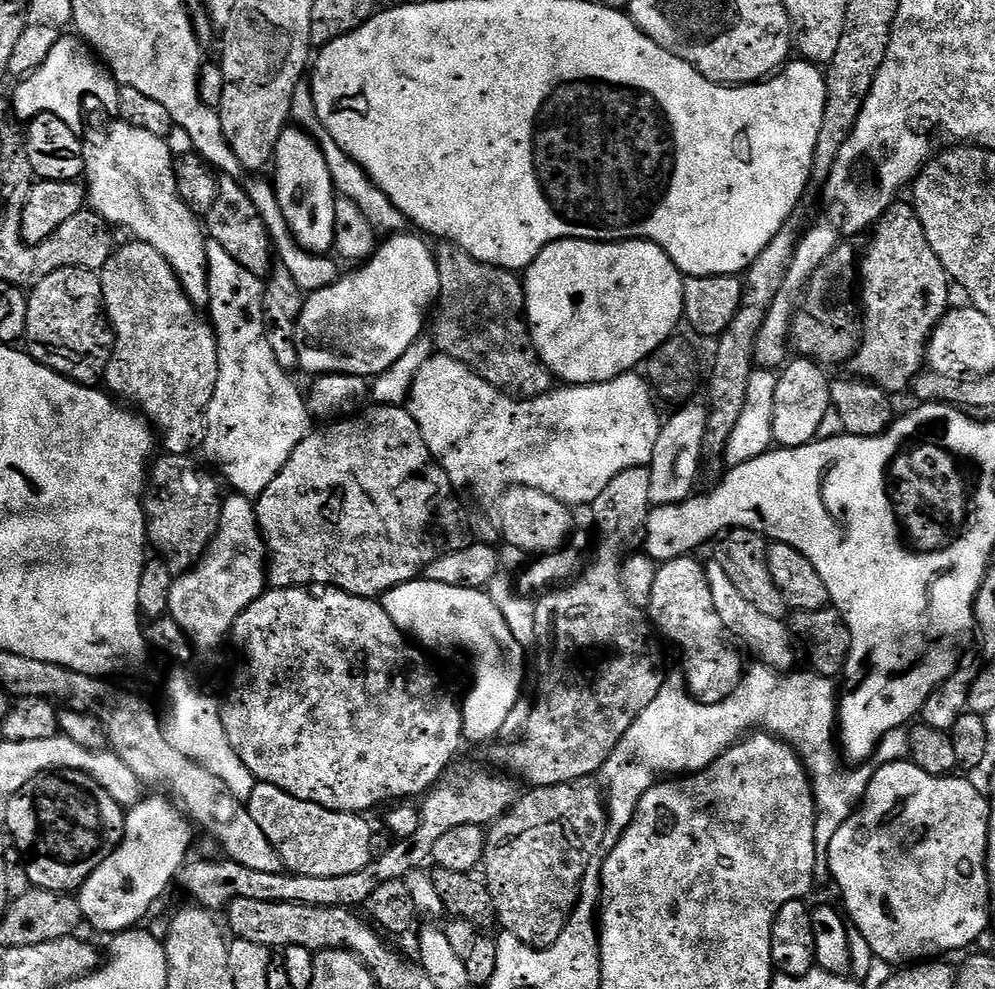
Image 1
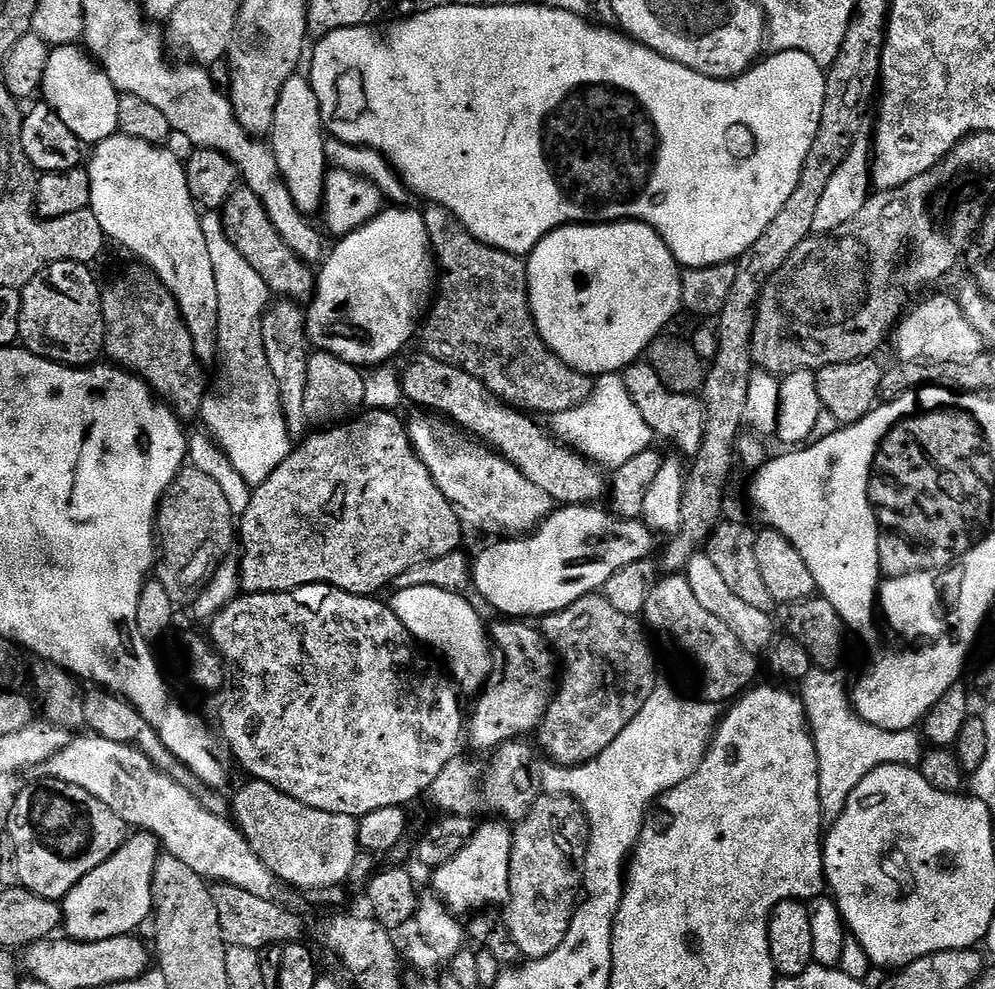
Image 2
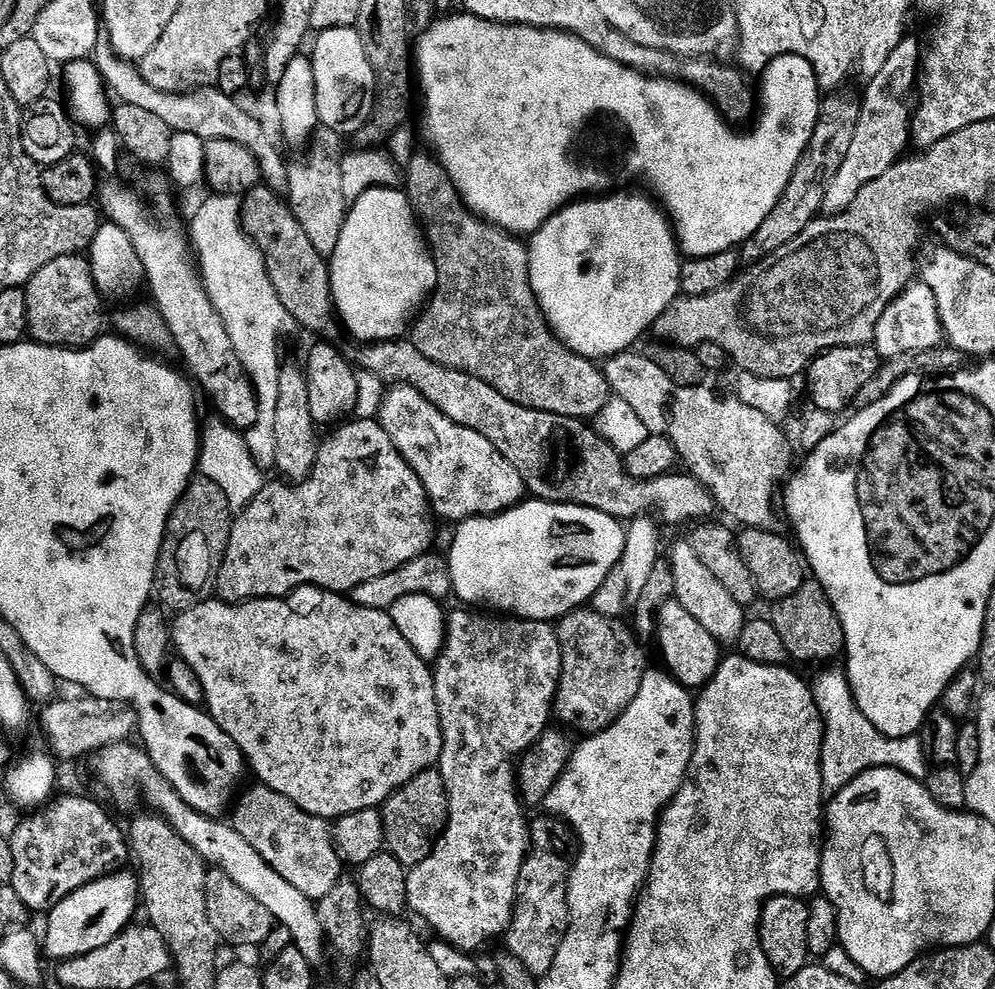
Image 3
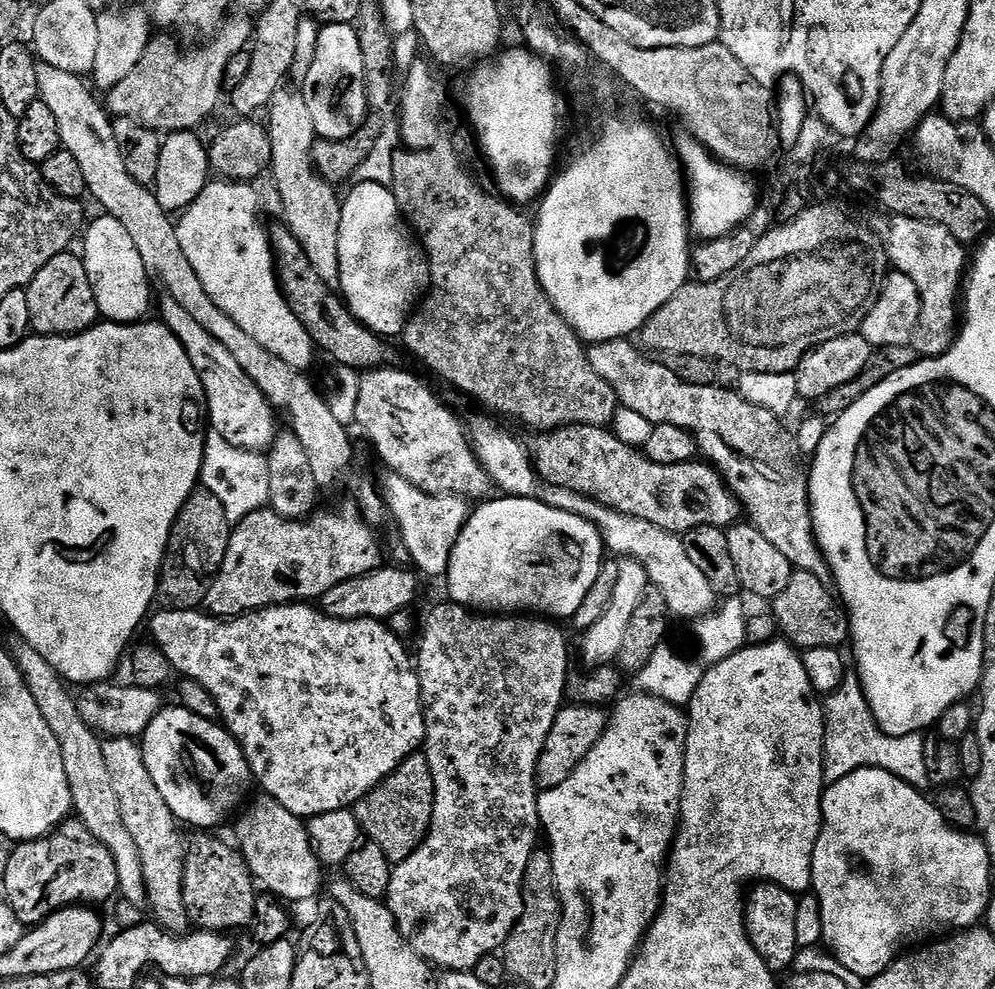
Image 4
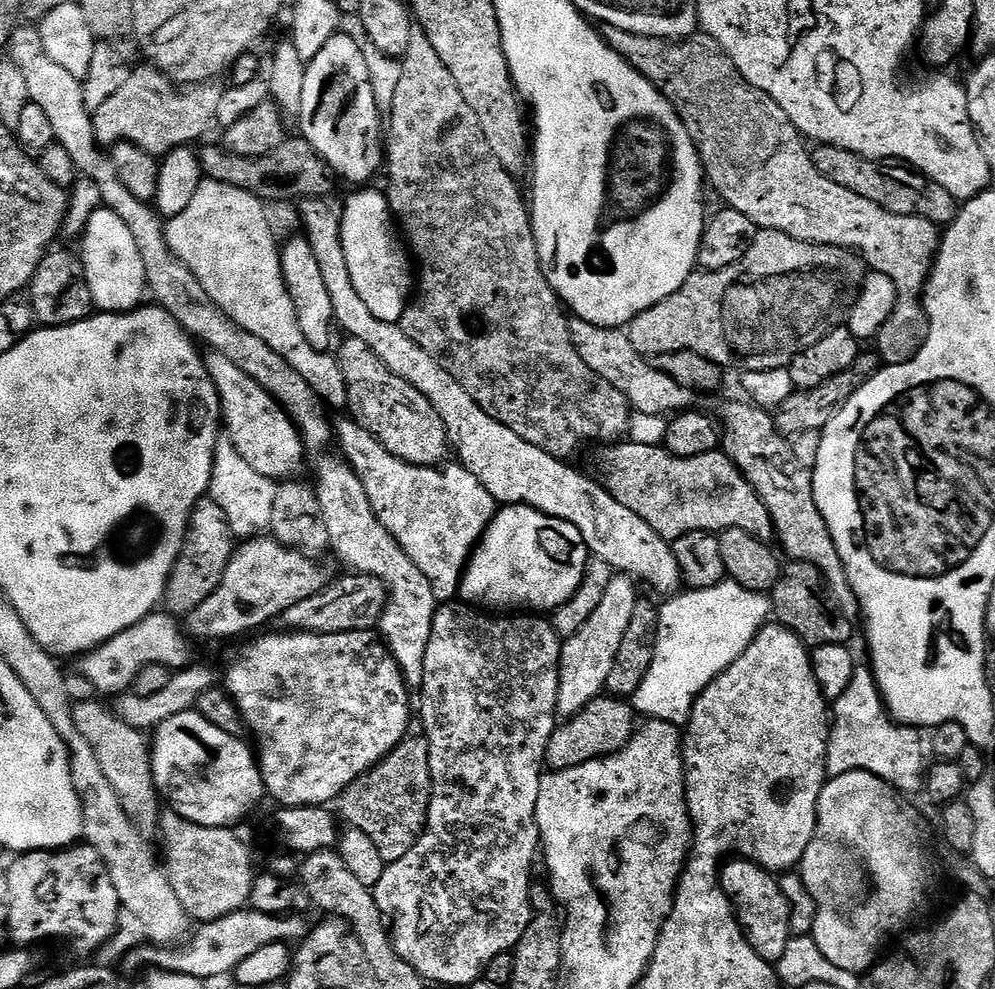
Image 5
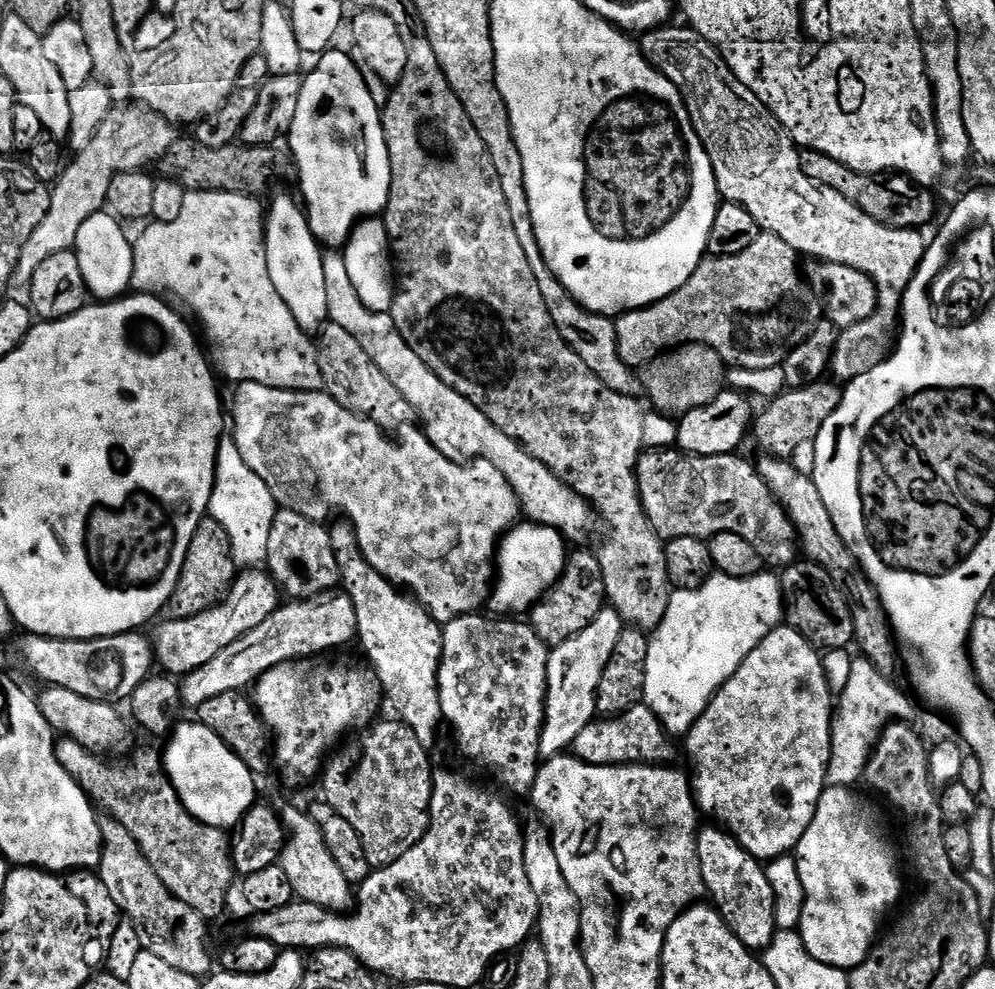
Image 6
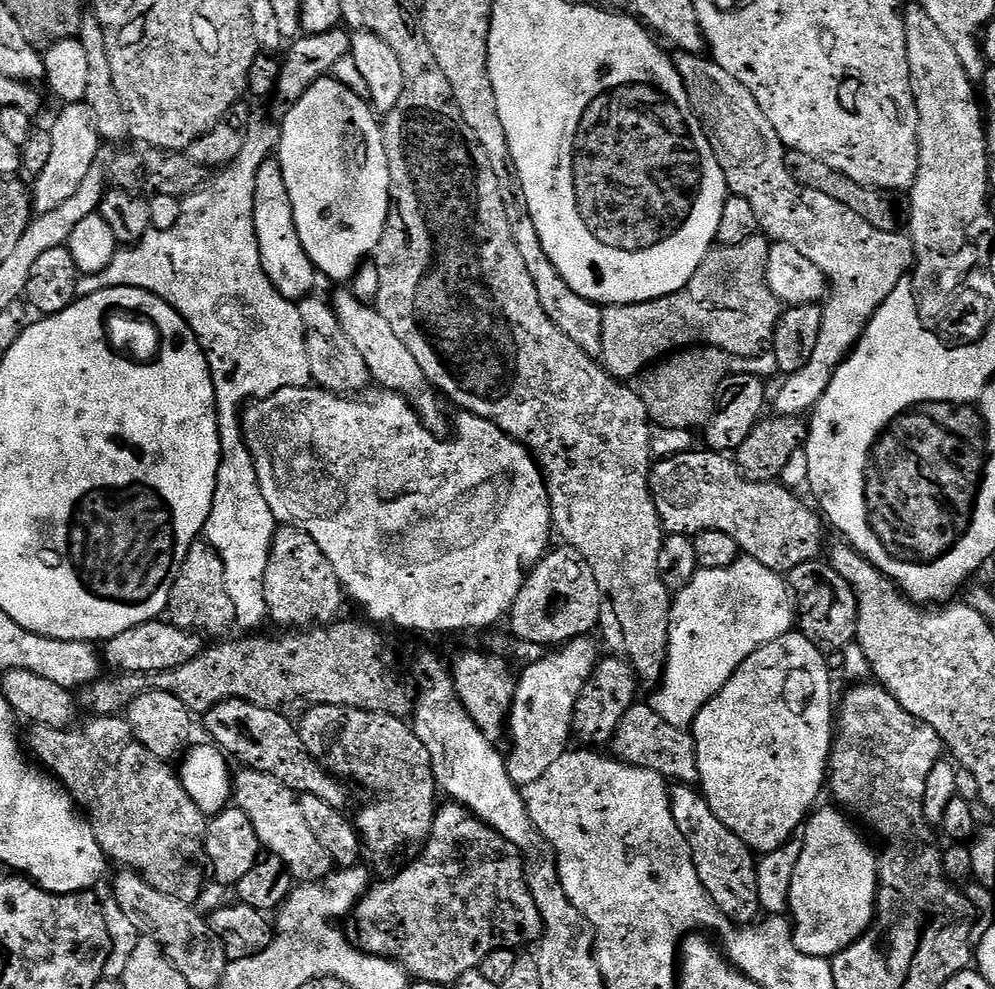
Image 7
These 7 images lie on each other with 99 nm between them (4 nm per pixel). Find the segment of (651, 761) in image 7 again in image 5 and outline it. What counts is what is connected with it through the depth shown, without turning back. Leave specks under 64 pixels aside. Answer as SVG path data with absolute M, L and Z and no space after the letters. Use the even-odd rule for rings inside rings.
M607 694L595 696L581 712L557 723L546 746L545 765L553 772L561 772L601 756L612 756L627 746L637 727L638 713L627 699Z

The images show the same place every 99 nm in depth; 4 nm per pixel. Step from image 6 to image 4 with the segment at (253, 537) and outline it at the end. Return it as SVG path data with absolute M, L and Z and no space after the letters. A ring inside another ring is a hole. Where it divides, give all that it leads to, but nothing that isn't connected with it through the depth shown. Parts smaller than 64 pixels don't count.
M207 431L204 441L201 485L222 502L229 523L240 523L252 512L268 504L270 492L268 459L263 453L250 452L244 448L232 446L217 431Z

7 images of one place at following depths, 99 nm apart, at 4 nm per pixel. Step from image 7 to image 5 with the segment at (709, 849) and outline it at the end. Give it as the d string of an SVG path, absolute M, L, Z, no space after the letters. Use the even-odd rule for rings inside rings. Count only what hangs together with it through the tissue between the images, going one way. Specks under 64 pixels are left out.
M732 858L720 869L720 885L732 903L736 920L754 954L769 962L782 959L793 934L788 921L788 899L780 888L779 879L752 860Z

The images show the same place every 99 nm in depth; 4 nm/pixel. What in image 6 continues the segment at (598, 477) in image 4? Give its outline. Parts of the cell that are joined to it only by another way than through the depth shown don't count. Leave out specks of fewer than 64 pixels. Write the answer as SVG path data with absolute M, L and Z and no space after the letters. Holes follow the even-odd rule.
M648 450L636 463L636 481L650 526L665 542L674 538L707 541L729 532L746 538L758 550L761 561L773 564L768 565L773 569L783 570L798 559L796 527L766 486L759 467L743 460L740 454L689 456L679 450Z

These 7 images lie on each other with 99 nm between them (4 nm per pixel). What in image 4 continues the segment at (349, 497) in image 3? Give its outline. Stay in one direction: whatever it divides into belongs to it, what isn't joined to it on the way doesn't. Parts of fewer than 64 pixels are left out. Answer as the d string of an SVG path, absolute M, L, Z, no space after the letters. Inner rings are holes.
M268 506L252 512L232 528L232 537L228 540L224 561L212 577L212 585L204 599L208 615L231 618L245 616L258 608L272 608L276 604L316 602L334 586L338 586L338 582L370 574L381 567L380 540L372 533L373 525L353 512L320 510L302 520L288 520Z

